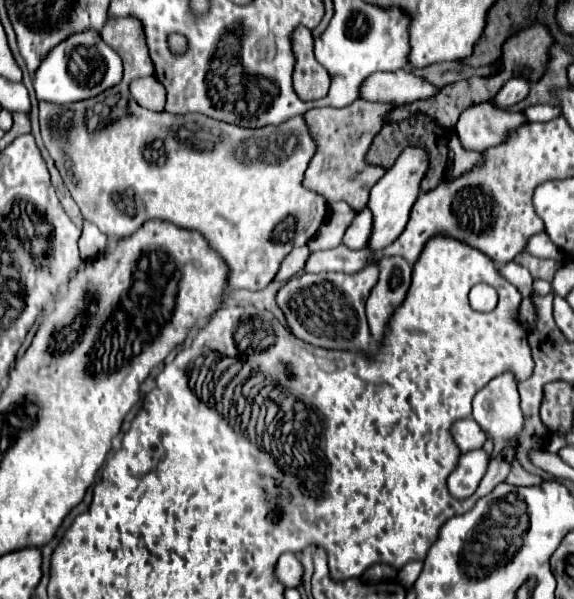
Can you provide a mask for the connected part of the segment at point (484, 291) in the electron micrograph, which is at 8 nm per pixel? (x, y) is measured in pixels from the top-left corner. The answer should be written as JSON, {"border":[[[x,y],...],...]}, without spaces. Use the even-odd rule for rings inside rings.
{"border":[[[489,284],[475,285],[469,292],[469,303],[473,308],[493,308],[493,288]]]}

